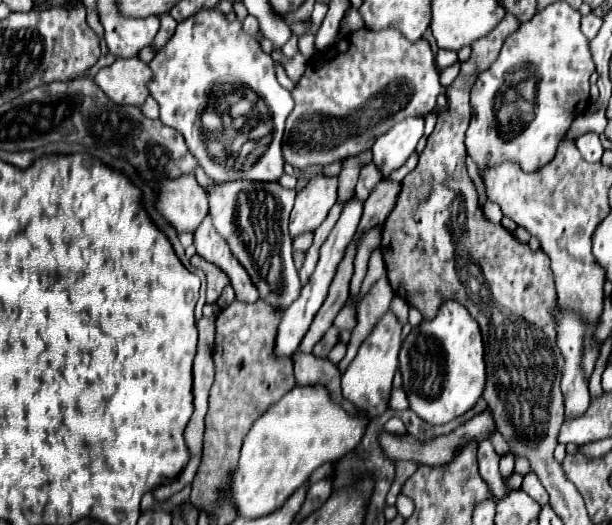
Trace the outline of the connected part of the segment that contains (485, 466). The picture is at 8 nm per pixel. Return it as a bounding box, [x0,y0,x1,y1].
[479,440,509,498]

